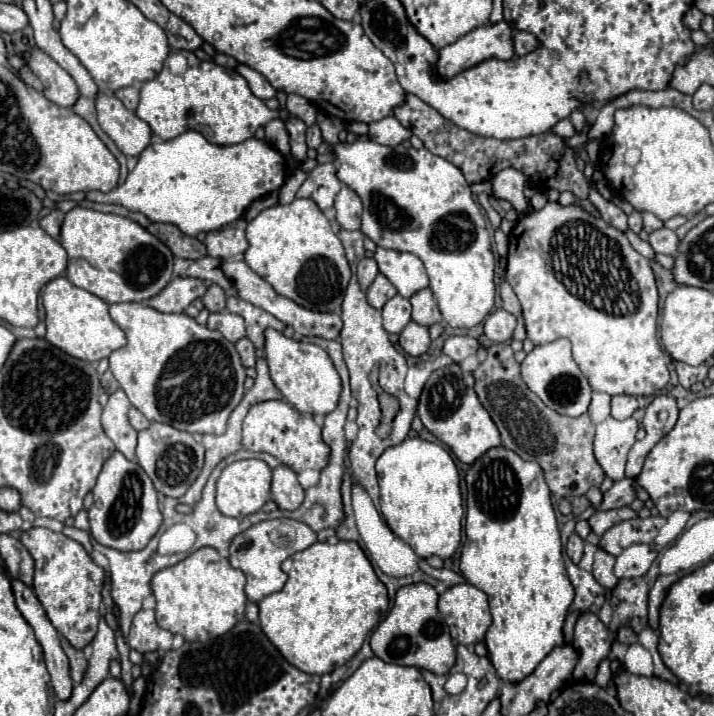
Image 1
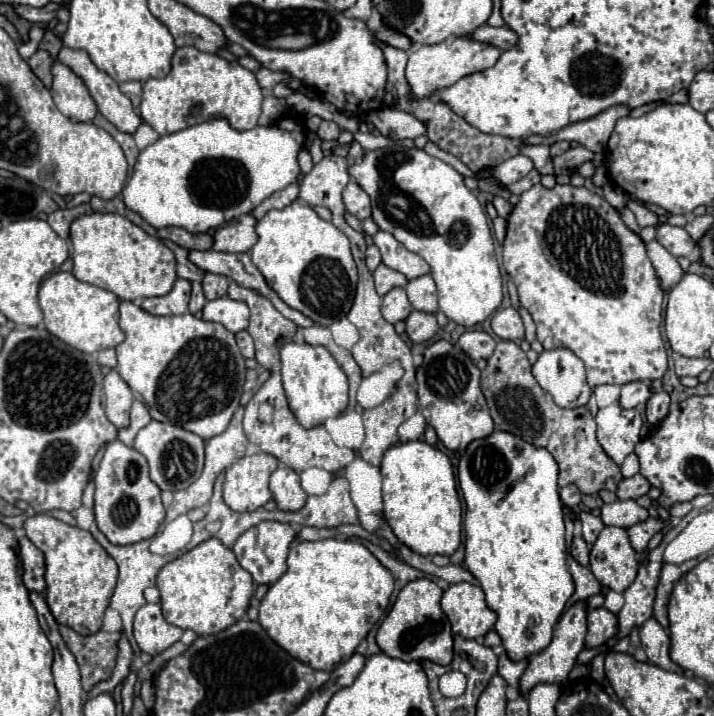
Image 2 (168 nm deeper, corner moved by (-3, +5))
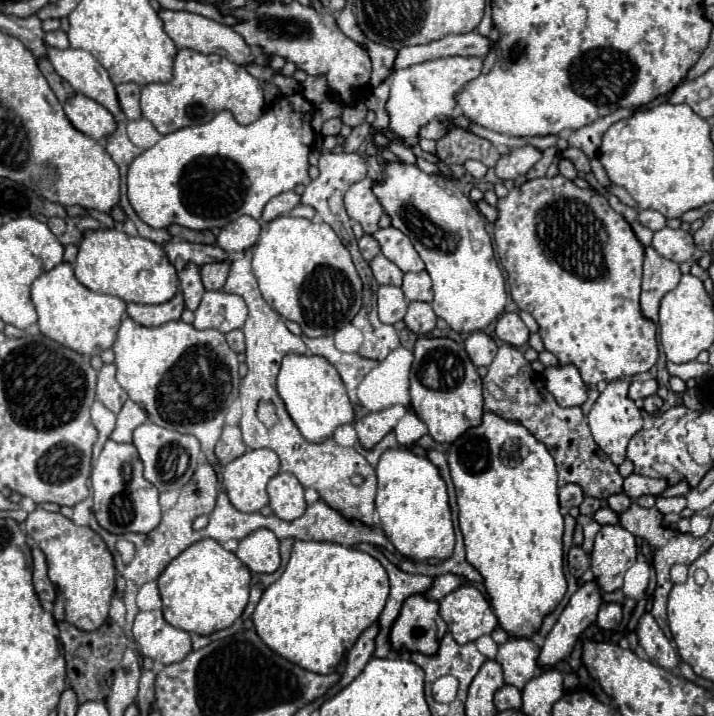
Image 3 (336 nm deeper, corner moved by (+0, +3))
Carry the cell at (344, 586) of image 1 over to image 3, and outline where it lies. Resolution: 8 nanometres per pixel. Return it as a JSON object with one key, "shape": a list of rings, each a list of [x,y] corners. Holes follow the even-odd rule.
{"shape":[[[294,541],[292,555],[284,573],[262,593],[252,615],[252,623],[256,627],[258,637],[274,653],[278,653],[280,657],[288,659],[290,663],[306,671],[326,675],[344,667],[348,651],[352,649],[360,633],[378,621],[388,591],[390,589],[388,589],[384,567],[368,553],[338,543]]]}

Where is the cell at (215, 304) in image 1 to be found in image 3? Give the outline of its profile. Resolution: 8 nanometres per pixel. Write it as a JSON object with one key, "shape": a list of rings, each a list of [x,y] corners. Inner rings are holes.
{"shape":[[[218,261],[218,263],[202,265],[200,275],[202,275],[204,289],[208,289],[208,291],[222,289],[226,283],[226,277],[228,277],[228,269],[230,269],[230,261]]]}

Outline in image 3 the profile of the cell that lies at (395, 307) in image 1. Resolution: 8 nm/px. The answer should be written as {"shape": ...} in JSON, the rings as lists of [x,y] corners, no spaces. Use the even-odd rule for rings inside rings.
{"shape":[[[394,285],[378,287],[378,315],[382,323],[394,325],[396,321],[404,319],[406,309],[408,309],[408,303],[400,287],[394,287]]]}

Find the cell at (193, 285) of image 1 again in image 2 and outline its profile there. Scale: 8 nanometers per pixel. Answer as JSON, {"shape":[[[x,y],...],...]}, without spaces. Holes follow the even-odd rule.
{"shape":[[[179,277],[167,295],[143,299],[141,307],[151,315],[183,315],[187,313],[189,295],[191,295],[191,283]]]}

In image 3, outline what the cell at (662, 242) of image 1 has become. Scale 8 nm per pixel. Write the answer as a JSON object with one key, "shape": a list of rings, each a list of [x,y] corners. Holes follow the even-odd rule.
{"shape":[[[664,227],[664,229],[654,233],[652,247],[664,259],[670,259],[674,263],[690,261],[694,255],[694,249],[696,249],[692,233],[682,231],[682,229],[670,229],[670,227]]]}

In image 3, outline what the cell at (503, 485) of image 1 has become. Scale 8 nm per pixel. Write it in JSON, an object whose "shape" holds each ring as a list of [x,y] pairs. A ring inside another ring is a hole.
{"shape":[[[484,411],[482,423],[462,433],[448,449],[450,475],[456,487],[460,529],[466,543],[466,559],[484,577],[486,591],[502,629],[512,637],[532,637],[542,619],[556,609],[566,593],[562,535],[564,517],[558,507],[556,463],[542,441],[522,423],[506,421],[492,411]]]}

